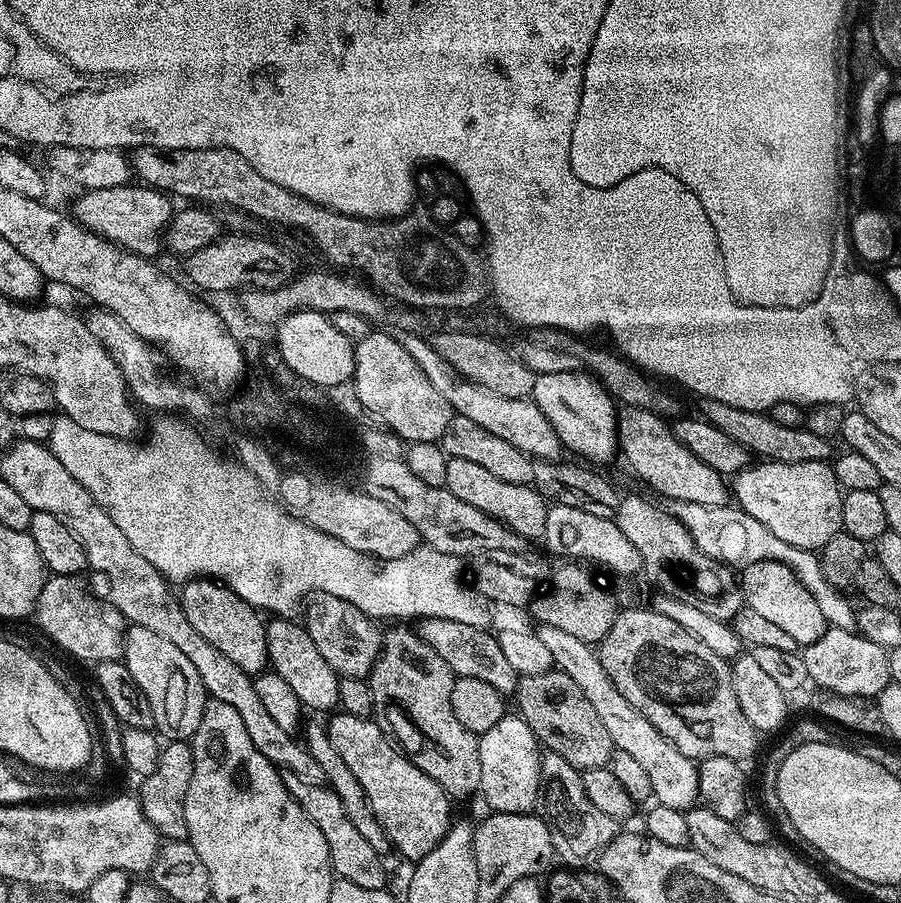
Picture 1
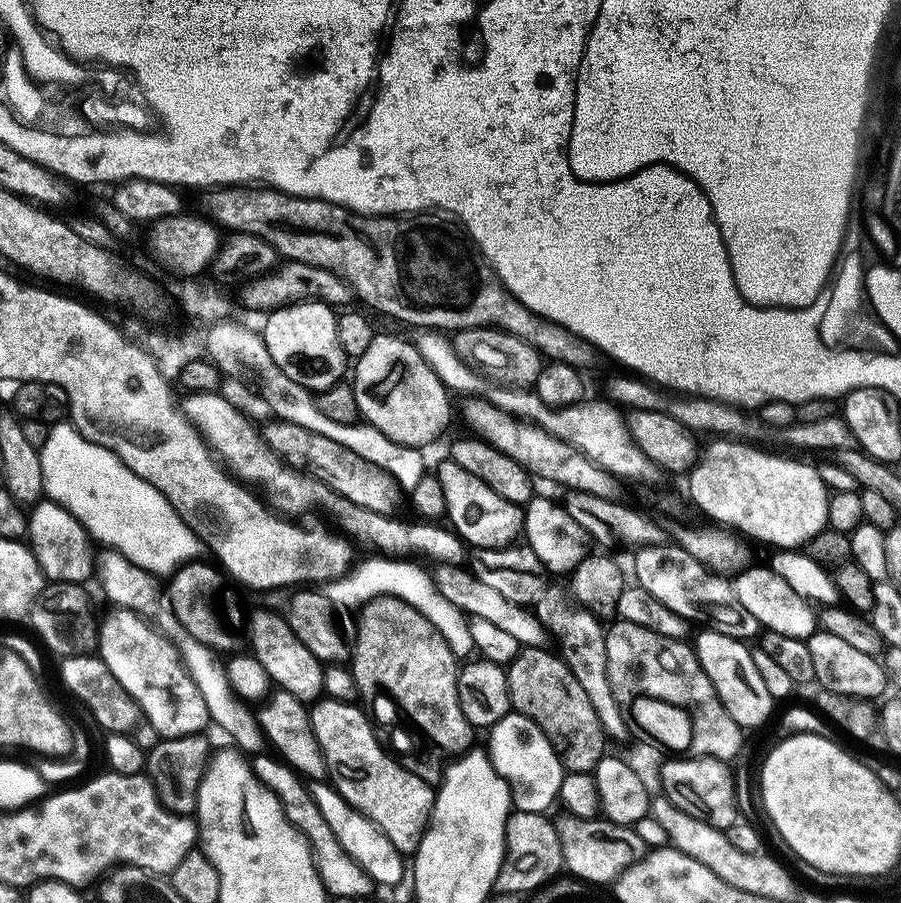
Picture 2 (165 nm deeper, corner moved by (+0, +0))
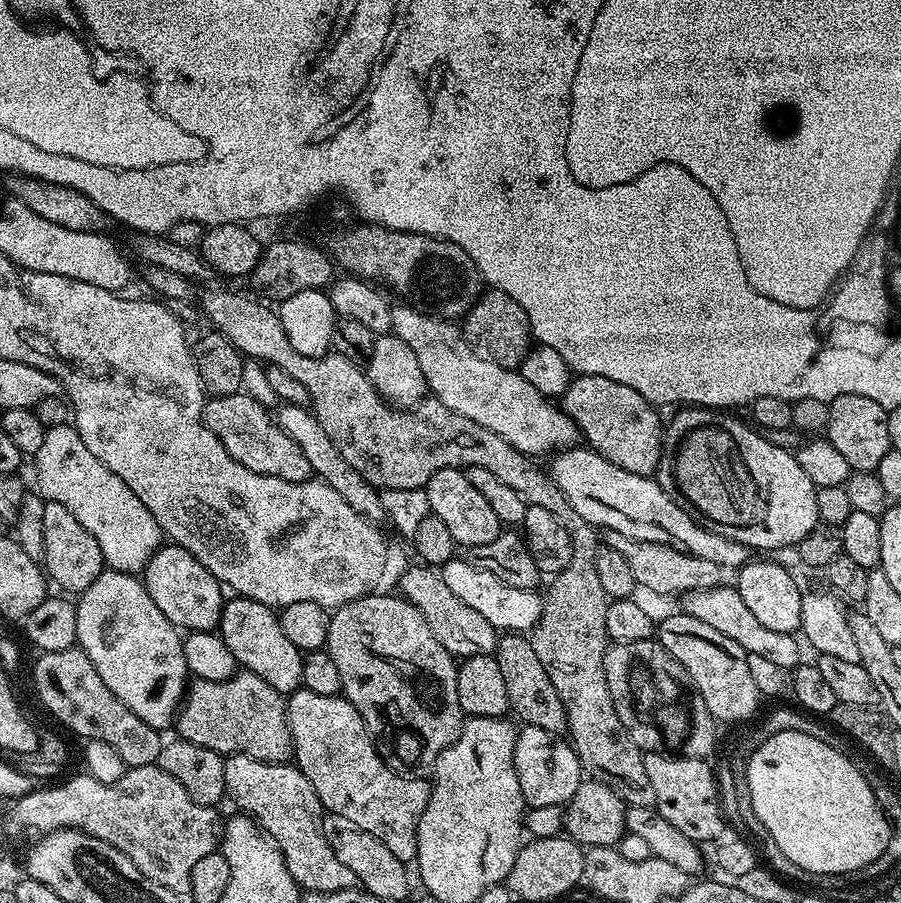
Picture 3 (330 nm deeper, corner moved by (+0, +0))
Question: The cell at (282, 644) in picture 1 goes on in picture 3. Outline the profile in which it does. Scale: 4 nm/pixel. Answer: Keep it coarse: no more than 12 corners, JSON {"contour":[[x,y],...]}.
{"contour":[[225,599],[218,635],[241,669],[300,691],[303,655],[268,605]]}

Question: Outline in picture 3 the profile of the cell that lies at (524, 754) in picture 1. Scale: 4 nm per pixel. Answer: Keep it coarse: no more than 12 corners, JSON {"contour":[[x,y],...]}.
{"contour":[[517,731],[514,770],[528,808],[567,805],[582,779],[571,743]]}

